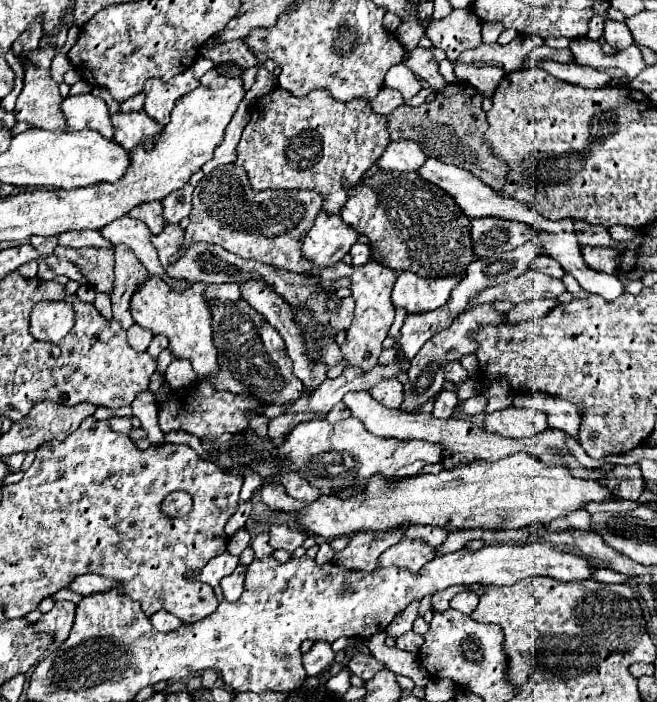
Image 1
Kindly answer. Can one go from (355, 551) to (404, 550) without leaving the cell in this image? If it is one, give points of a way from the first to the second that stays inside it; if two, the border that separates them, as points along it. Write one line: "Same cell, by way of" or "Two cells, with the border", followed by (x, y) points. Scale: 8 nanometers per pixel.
Two cells, with the border (378, 568), (379, 555), (381, 555), (383, 551), (386, 551), (386, 548), (396, 545), (404, 536)

